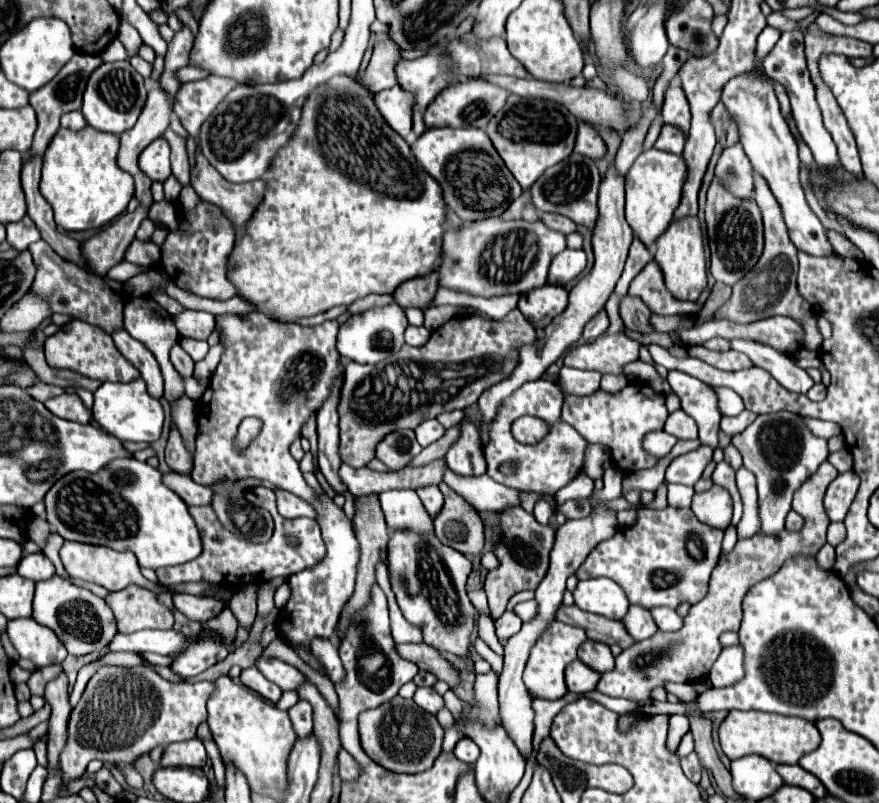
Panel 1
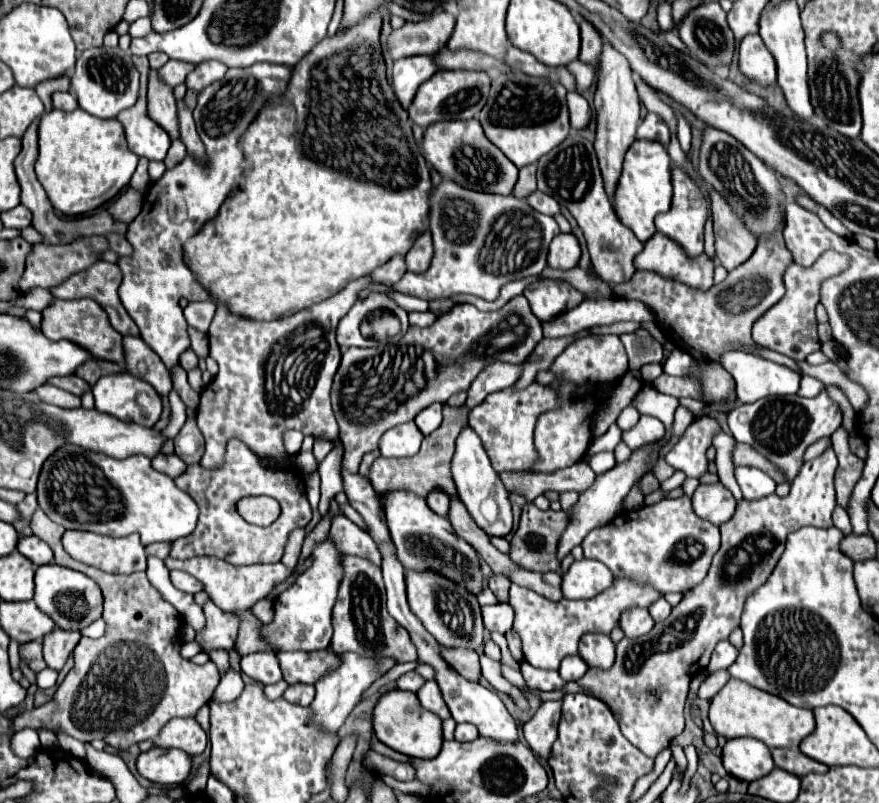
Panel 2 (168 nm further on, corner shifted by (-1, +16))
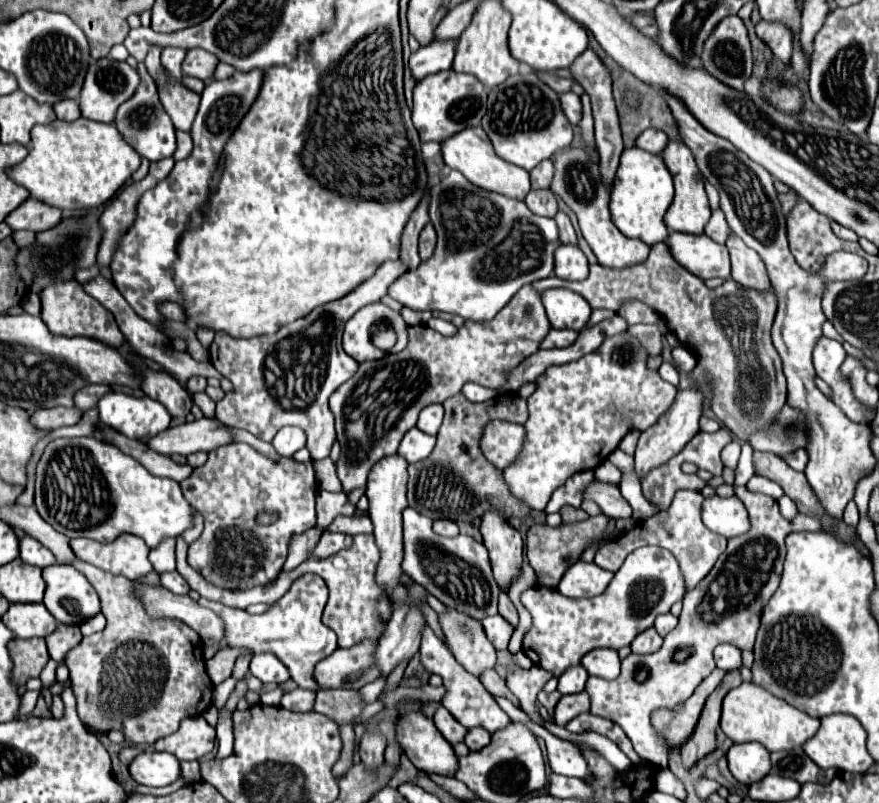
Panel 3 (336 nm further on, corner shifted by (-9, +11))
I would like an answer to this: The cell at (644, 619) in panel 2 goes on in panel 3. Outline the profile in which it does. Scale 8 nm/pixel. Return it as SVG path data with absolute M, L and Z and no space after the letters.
M648 627L646 631L636 635L636 639L632 641L632 651L640 653L640 655L646 655L646 653L658 651L660 645L662 645L662 637L658 635L658 631L654 627Z

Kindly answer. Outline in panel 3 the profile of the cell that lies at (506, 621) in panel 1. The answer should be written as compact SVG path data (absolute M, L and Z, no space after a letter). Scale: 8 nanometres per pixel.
M494 615L494 617L486 617L482 621L484 625L484 631L488 635L488 639L494 643L496 649L506 649L508 647L508 641L514 633L514 627L502 617L502 615Z

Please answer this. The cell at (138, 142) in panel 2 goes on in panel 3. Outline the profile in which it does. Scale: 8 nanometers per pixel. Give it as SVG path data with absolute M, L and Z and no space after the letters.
M138 63L138 73L142 79L140 89L136 91L136 97L132 97L124 105L120 105L114 125L118 127L118 131L124 135L124 139L134 147L134 151L140 157L146 157L150 161L160 161L160 159L174 155L174 151L176 151L176 129L172 125L168 113L164 111L160 99L158 99L156 85L154 85L152 77L148 75L144 63Z

